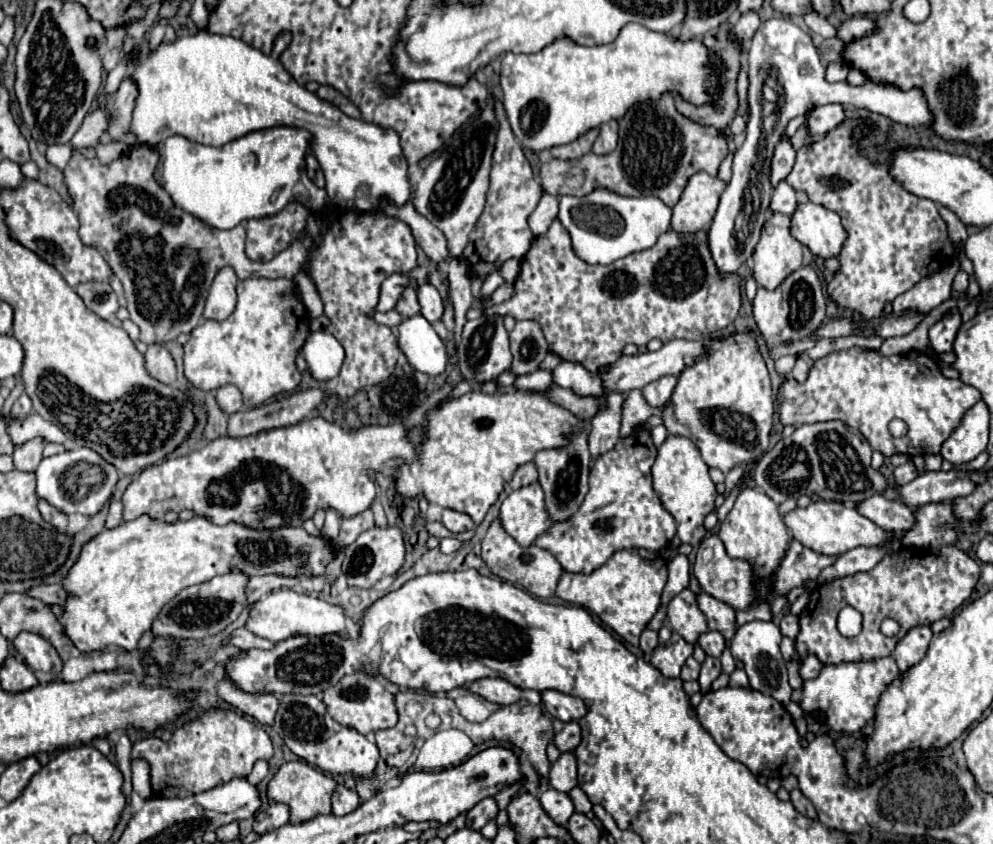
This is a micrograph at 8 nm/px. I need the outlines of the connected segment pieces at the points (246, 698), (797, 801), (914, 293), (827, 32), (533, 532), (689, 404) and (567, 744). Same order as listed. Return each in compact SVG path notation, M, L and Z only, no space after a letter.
M228 678L220 680L216 688L218 694L234 708L242 710L244 714L250 714L260 724L268 724L268 726L274 724L274 716L278 710L278 700L274 694L246 694L238 690Z
M792 790L790 792L790 802L794 804L794 808L800 812L800 814L804 814L804 816L808 816L808 818L816 818L816 810L814 810L814 806L812 806L812 802L800 792L800 790Z
M954 262L952 266L948 266L946 270L934 274L934 276L928 276L926 280L918 282L914 288L900 294L892 302L892 312L906 312L908 308L920 308L920 312L930 312L940 302L950 298L952 278L956 272L958 272L958 262Z
M810 10L810 12L804 16L804 22L806 22L806 26L808 26L812 32L816 32L816 34L820 34L820 36L824 36L824 38L834 38L834 36L836 36L836 28L834 28L826 18L818 16L814 10Z
M538 482L510 492L500 506L504 530L520 544L530 546L550 528L550 518L544 508L544 492Z
M752 328L736 330L722 338L708 336L704 338L704 342L708 346L708 352L700 360L696 360L696 364L680 372L672 400L662 408L662 422L668 434L692 440L700 450L702 460L708 466L720 468L726 474L728 470L732 470L742 462L748 464L750 460L760 458L770 448L768 432L772 428L772 416L774 416L774 392L766 362L758 348L758 336Z
M568 722L564 724L564 728L554 736L554 744L560 752L572 752L578 744L580 744L582 736L580 736L580 726L578 722Z

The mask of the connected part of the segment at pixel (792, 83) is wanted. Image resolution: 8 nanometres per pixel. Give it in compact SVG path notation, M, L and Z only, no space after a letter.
M770 18L762 22L752 36L752 46L748 50L748 80L750 114L746 122L746 140L734 152L732 180L720 196L716 216L708 230L710 250L720 272L736 272L752 256L758 244L760 230L764 226L764 212L768 210L772 196L772 152L784 134L786 124L794 116L808 114L812 108L822 104L842 102L846 114L850 114L854 108L866 108L912 128L930 128L934 124L934 116L920 88L910 88L904 92L892 84L876 84L872 80L866 80L862 86L850 86L848 82L826 82L824 66L810 34L788 18Z

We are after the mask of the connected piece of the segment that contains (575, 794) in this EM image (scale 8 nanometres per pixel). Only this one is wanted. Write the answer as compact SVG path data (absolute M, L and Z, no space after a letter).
M574 788L574 790L570 790L570 798L572 798L572 802L574 802L574 808L576 808L576 812L582 812L582 814L588 814L590 810L592 810L592 802L588 800L588 796L584 794L584 790L582 788Z

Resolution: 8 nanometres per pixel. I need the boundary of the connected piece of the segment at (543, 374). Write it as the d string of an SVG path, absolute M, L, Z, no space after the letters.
M536 370L532 374L518 376L514 386L518 390L548 390L550 382L552 382L552 374L548 370Z

